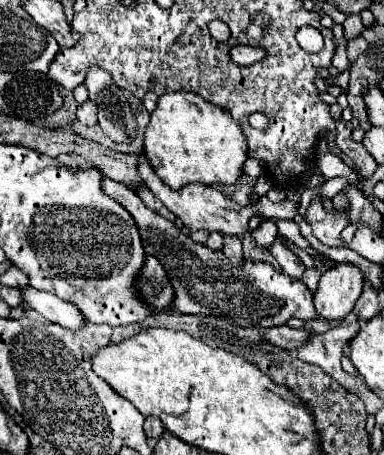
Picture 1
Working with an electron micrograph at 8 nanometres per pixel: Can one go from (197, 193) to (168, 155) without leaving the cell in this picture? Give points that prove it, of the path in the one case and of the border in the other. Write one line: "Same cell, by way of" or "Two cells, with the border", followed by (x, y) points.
Two cells, with the border (163, 180), (169, 187), (171, 187), (171, 189), (174, 190), (181, 189), (181, 187), (193, 183), (204, 183), (205, 185), (216, 186)

